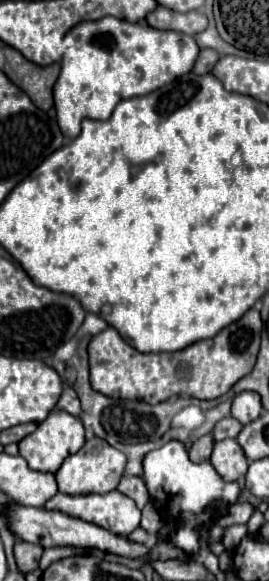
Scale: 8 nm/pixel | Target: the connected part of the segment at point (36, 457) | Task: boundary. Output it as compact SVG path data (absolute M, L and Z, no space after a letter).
M52 410L48 414L48 418L44 422L40 422L40 428L36 428L36 432L28 434L18 446L20 446L20 456L28 462L28 466L32 470L54 474L70 454L76 454L84 446L82 420L64 410Z

